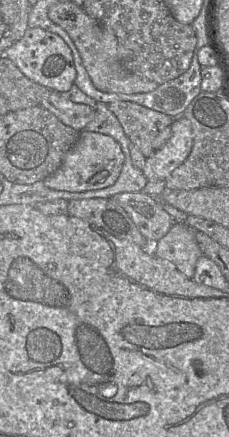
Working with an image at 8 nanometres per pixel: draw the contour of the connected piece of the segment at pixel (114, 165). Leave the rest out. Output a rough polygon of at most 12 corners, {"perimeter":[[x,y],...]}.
{"perimeter":[[82,130],[42,181],[68,192],[113,185],[124,163],[111,136]]}

